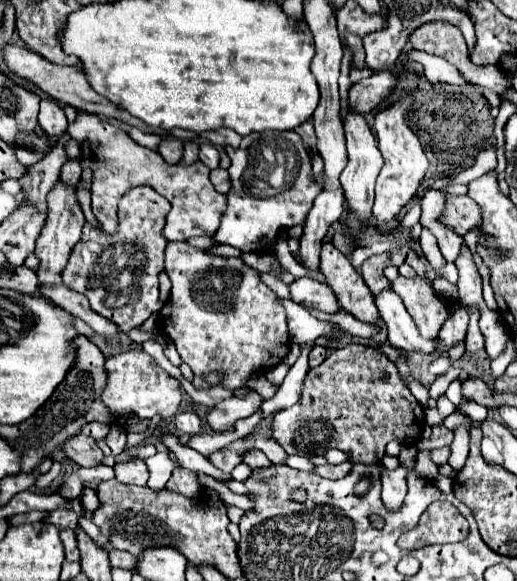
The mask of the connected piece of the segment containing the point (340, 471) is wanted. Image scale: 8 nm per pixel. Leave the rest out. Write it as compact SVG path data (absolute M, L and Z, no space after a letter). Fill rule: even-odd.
M346 461L339 465L320 465L316 467L316 474L331 480L341 479L351 470L351 463Z

